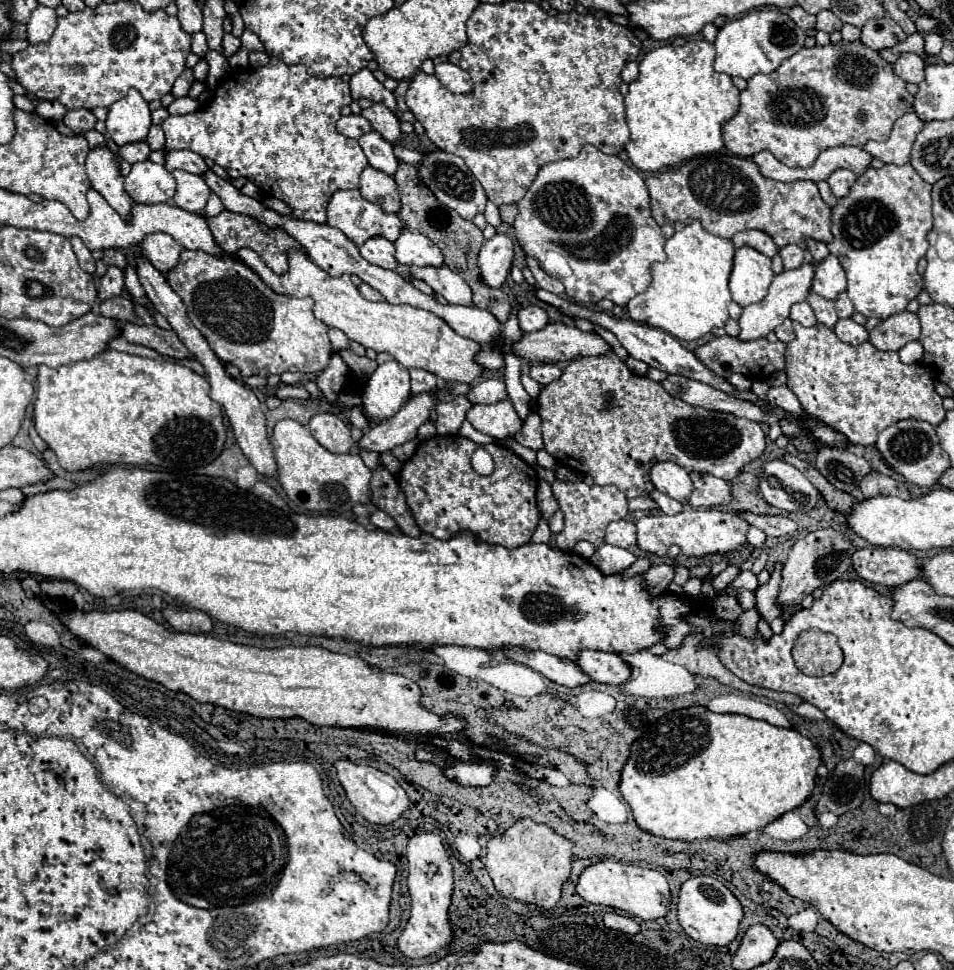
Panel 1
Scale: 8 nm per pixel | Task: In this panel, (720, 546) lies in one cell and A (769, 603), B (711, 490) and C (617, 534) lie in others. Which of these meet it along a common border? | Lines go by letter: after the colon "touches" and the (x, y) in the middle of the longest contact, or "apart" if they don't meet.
A: apart
B: touches (709, 507)
C: touches (635, 533)

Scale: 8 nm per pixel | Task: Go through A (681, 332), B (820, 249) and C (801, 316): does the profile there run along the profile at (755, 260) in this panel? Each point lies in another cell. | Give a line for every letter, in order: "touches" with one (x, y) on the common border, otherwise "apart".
A: touches (730, 275)
B: apart
C: apart

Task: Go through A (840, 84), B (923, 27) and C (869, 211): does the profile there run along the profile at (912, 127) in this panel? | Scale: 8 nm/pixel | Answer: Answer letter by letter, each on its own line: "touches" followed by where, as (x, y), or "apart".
A: touches (890, 131)
B: apart
C: touches (897, 164)

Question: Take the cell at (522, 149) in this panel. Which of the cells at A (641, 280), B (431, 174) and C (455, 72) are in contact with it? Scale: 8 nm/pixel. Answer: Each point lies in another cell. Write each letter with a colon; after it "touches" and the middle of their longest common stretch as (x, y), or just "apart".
A: touches (566, 158)
B: touches (468, 168)
C: touches (450, 90)

